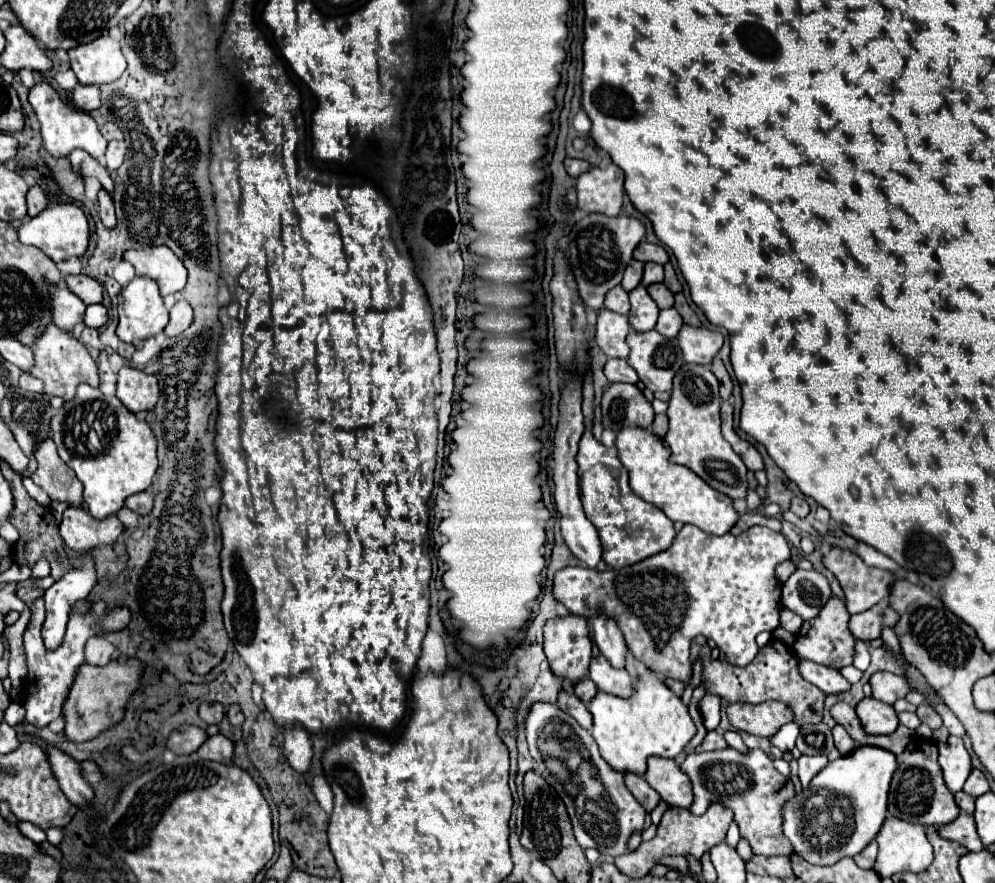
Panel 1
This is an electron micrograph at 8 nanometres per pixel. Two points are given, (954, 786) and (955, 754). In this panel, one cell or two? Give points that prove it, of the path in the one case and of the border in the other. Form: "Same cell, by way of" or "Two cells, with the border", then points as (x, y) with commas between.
Same cell, by way of (954, 777)

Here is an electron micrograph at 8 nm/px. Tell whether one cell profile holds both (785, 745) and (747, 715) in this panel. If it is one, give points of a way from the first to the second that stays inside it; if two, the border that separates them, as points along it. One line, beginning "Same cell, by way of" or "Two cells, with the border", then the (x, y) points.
Two cells, with the border (769, 738), (773, 737), (773, 734), (776, 734), (785, 724), (788, 724), (789, 722), (793, 721)

